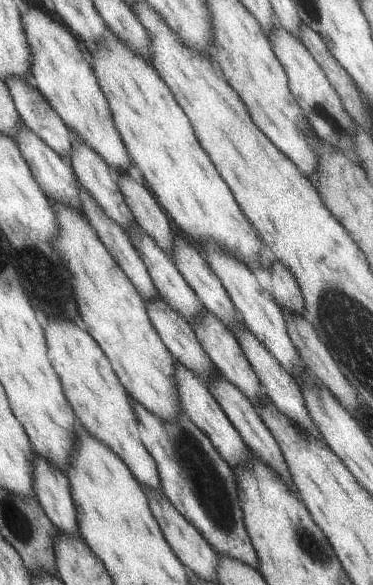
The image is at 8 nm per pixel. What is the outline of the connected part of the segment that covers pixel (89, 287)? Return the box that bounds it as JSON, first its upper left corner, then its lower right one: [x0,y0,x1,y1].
[52,203,183,420]

